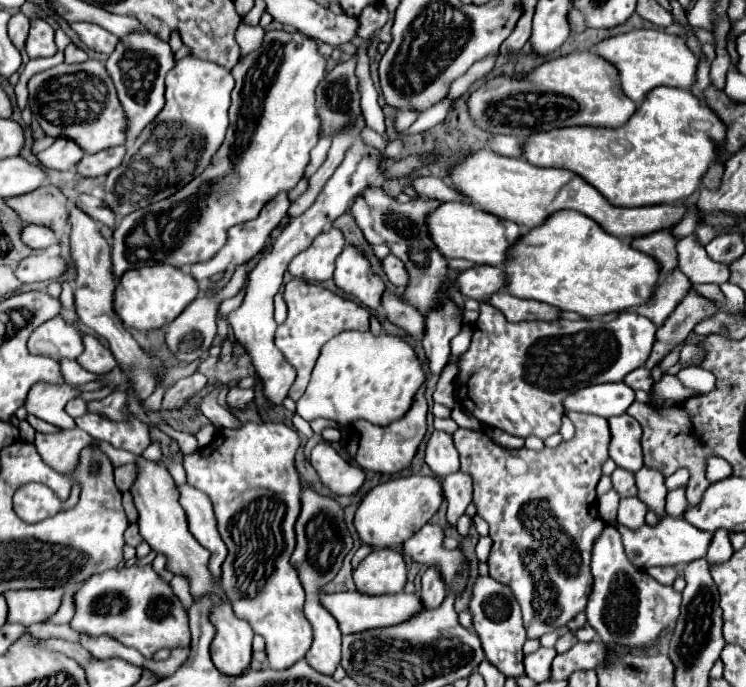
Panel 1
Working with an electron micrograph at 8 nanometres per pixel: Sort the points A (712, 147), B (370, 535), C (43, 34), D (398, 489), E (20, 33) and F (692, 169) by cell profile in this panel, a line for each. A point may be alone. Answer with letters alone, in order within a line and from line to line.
A F
B D
C
E

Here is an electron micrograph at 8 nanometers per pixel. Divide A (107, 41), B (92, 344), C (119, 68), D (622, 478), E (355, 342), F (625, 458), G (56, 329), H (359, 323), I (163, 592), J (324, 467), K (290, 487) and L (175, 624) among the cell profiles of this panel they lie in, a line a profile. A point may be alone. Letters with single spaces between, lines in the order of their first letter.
A
B
C
D
E
F
G
H
I L
J
K

